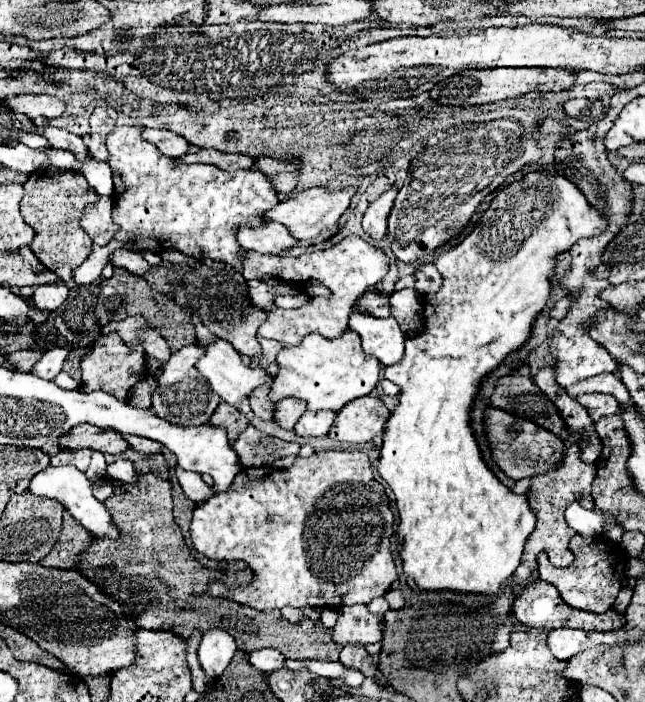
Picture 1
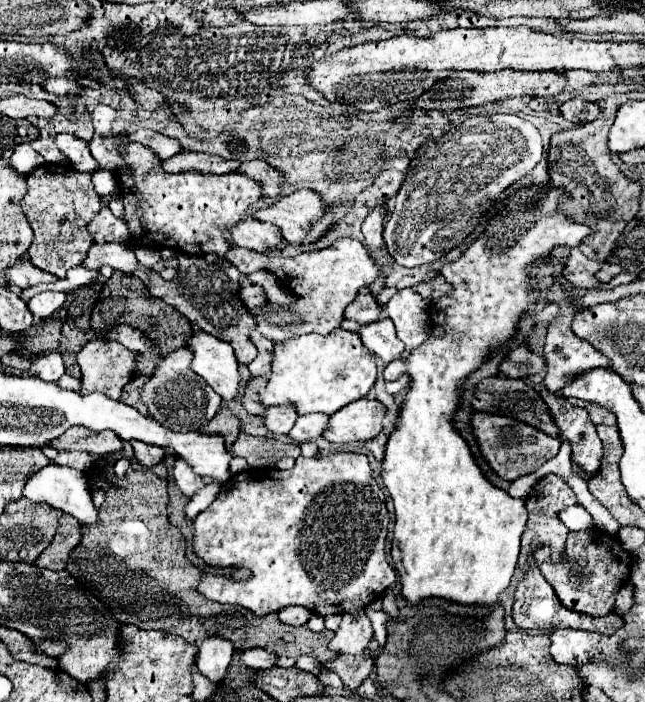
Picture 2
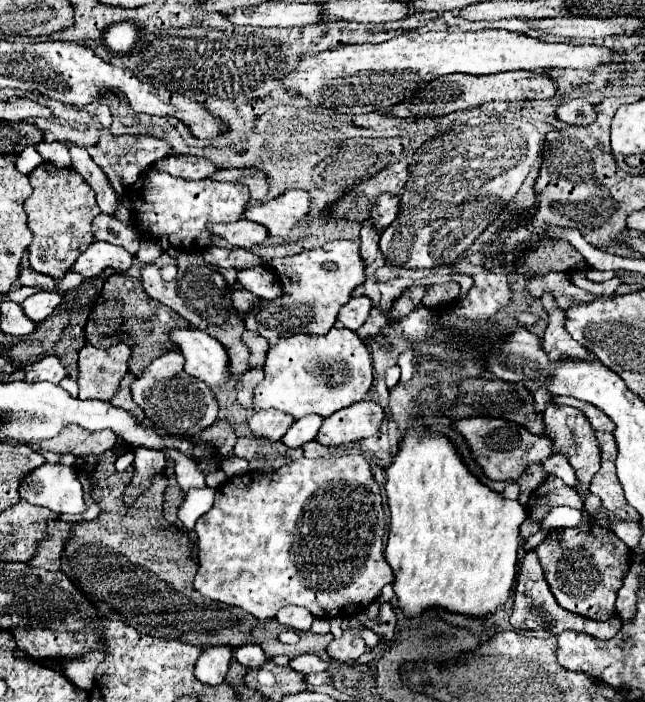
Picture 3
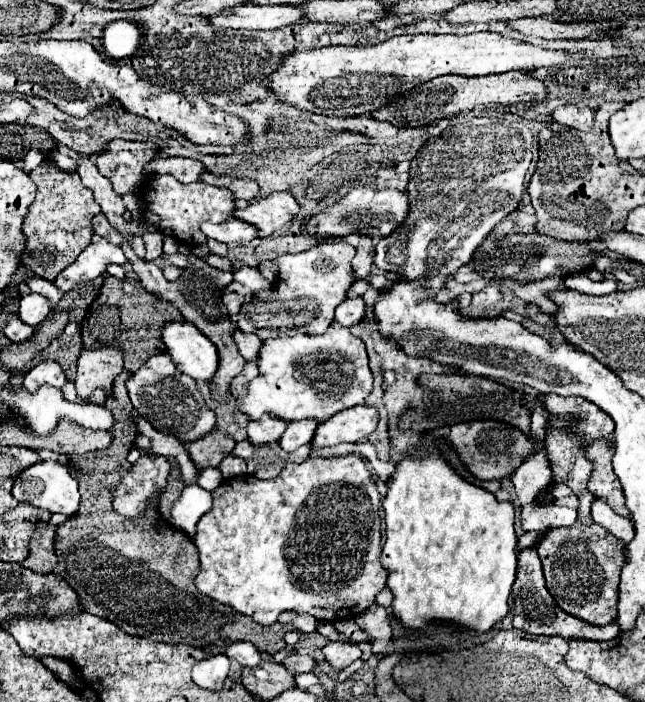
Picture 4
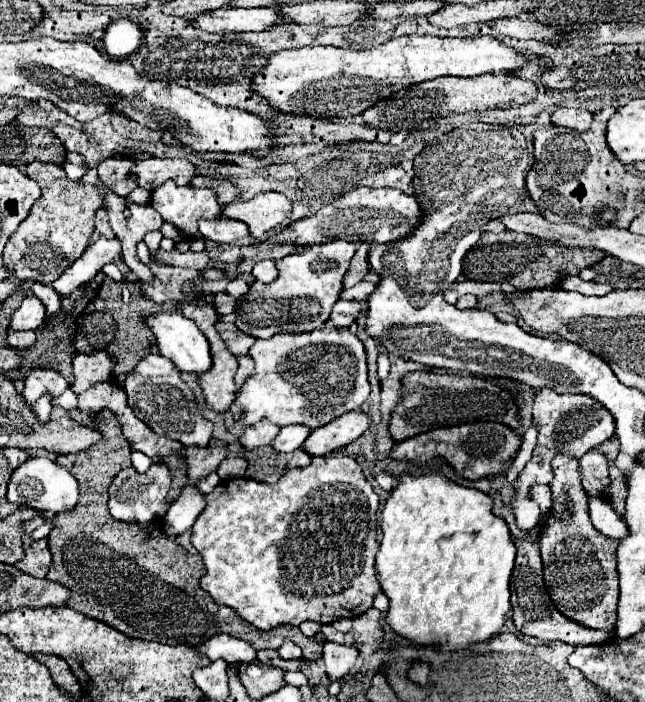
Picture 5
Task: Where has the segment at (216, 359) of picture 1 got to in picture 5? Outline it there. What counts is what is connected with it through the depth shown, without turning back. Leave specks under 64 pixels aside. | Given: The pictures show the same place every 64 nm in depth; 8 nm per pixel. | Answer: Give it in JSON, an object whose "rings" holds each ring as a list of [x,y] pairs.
{"rings":[[[176,308],[172,312],[150,314],[148,318],[144,318],[144,322],[150,326],[150,330],[152,330],[154,338],[156,338],[160,354],[170,358],[176,364],[178,370],[190,372],[190,374],[202,374],[202,372],[206,372],[210,368],[210,364],[212,364],[210,344],[208,344],[206,336],[202,334],[202,330],[196,326],[196,322],[186,318],[180,308]]]}

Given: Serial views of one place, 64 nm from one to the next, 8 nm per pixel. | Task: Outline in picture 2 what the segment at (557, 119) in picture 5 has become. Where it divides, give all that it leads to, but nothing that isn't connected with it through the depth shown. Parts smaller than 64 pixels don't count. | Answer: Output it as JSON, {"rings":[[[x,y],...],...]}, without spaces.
{"rings":[[[574,98],[574,100],[568,100],[560,106],[560,114],[574,122],[574,124],[586,124],[586,122],[592,122],[598,118],[598,112],[600,108],[594,104],[594,102],[586,102],[582,98]]]}

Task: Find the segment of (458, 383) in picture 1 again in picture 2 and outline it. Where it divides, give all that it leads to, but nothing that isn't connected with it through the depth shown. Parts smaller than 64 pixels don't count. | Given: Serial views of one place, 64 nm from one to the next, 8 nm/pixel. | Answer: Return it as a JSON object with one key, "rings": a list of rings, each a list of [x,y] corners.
{"rings":[[[528,186],[516,192],[506,202],[502,214],[490,218],[486,232],[478,236],[478,240],[456,262],[444,264],[440,270],[454,290],[450,296],[440,298],[432,306],[430,314],[434,324],[442,322],[446,326],[446,334],[442,338],[428,338],[424,344],[412,350],[406,362],[394,360],[384,370],[384,378],[388,382],[400,378],[404,372],[412,376],[410,392],[400,410],[398,426],[386,444],[386,456],[382,462],[382,480],[392,496],[396,514],[390,556],[394,560],[396,572],[400,574],[400,592],[412,606],[424,598],[444,598],[462,606],[490,606],[498,602],[498,596],[512,580],[520,554],[520,536],[528,520],[526,504],[520,498],[508,496],[504,490],[492,486],[484,478],[482,470],[476,466],[470,454],[468,444],[454,430],[452,414],[460,400],[458,384],[466,380],[470,370],[476,370],[494,348],[502,346],[514,336],[520,316],[536,304],[540,292],[528,284],[528,272],[532,264],[540,258],[546,258],[556,246],[582,246],[582,238],[590,234],[590,228],[580,226],[556,212],[560,194],[560,190],[552,188],[548,192],[546,186]]]}

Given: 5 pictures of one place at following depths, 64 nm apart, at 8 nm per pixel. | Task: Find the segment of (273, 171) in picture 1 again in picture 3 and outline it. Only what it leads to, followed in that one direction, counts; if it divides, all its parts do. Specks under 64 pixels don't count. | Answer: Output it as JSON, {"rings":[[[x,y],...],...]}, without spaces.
{"rings":[[[218,170],[214,174],[208,176],[210,180],[218,180],[218,182],[242,182],[248,192],[250,192],[250,198],[254,200],[262,200],[266,194],[268,194],[268,182],[266,182],[266,176],[258,170]]]}

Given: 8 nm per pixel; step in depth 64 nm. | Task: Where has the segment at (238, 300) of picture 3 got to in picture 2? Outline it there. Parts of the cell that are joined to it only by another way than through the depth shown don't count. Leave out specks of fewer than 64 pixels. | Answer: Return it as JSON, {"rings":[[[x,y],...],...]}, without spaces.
{"rings":[[[252,284],[242,286],[242,290],[240,290],[240,300],[242,300],[242,304],[244,304],[248,310],[264,308],[264,306],[266,306],[264,290],[258,288],[258,286],[252,286]]]}

